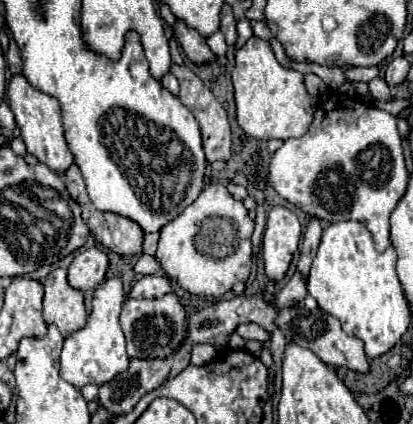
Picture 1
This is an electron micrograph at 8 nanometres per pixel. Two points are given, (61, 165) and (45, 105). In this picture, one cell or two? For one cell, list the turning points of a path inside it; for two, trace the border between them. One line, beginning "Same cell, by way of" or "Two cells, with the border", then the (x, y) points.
Same cell, by way of (61, 161)

